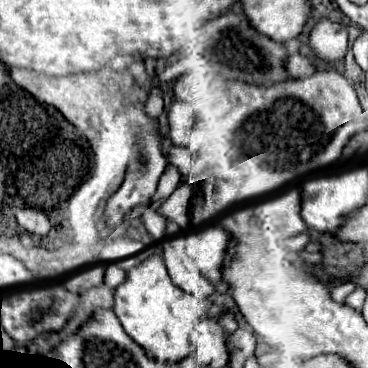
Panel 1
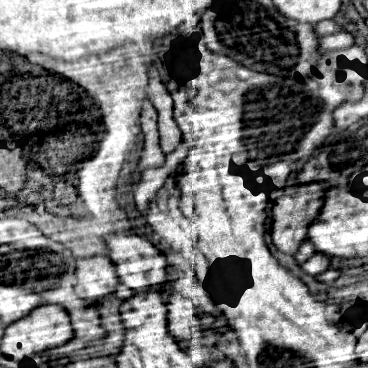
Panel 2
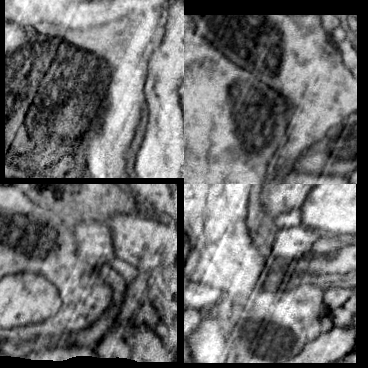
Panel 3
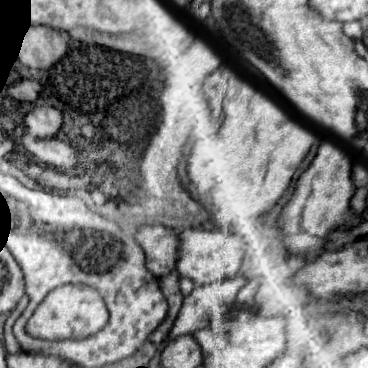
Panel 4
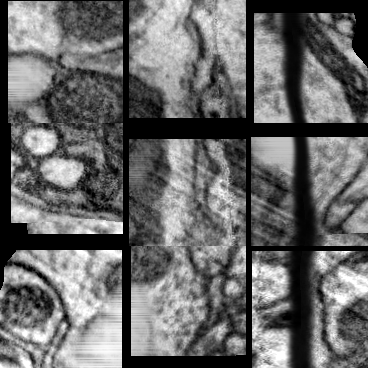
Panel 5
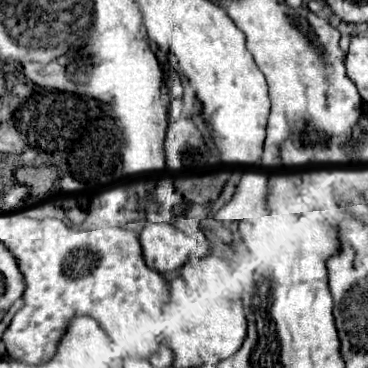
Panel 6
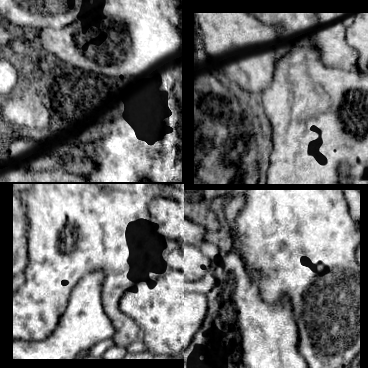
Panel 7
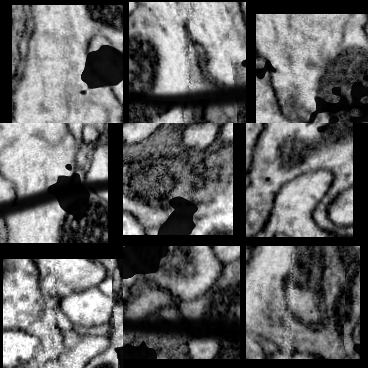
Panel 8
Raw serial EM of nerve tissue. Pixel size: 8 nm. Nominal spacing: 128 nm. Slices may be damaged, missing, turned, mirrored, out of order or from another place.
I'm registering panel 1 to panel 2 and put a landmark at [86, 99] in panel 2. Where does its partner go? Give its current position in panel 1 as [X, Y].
[82, 124]

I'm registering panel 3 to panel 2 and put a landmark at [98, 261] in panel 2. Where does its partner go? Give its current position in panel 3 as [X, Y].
[79, 230]

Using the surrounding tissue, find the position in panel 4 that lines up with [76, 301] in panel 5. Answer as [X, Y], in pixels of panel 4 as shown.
[47, 271]

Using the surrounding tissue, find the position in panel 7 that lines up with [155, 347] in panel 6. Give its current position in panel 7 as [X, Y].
[136, 329]

